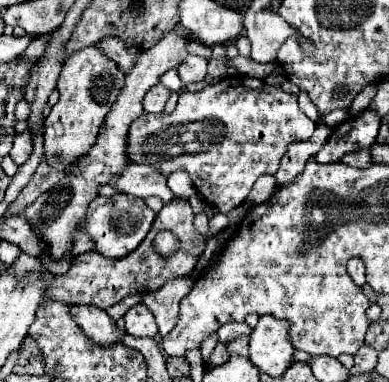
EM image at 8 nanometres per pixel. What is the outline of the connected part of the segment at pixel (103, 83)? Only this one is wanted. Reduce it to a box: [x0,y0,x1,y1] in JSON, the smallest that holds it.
[45,47,123,171]

